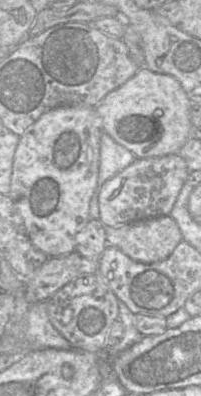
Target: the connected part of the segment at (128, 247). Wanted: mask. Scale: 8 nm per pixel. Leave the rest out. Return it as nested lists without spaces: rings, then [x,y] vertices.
[[[170,215],[105,227],[107,244],[120,249],[134,261],[151,264],[166,259],[183,240],[176,221]]]

